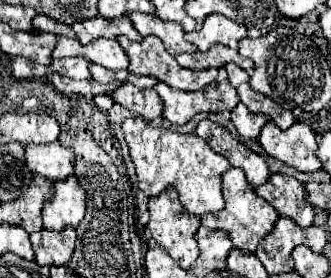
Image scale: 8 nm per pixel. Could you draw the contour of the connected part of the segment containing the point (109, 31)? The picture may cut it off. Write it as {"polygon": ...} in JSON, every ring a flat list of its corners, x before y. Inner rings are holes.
{"polygon":[[92,17,86,21,78,21,72,25,76,37,80,43,90,43,96,37,116,37,116,35,126,35,132,41,140,41,142,35,136,33,132,23,126,17,114,17,114,19,104,19,104,17]]}

